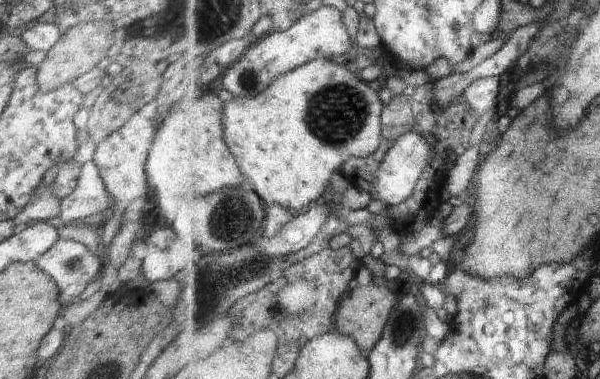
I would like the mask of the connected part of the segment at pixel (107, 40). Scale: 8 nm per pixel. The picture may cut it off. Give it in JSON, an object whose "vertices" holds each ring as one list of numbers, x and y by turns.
{"vertices":[[92,21,74,25,62,34,58,43,46,52,46,59,37,65,36,81,42,93,58,89,66,83,73,83,81,75,88,73,107,61,106,53,114,41,114,27,104,21]]}

